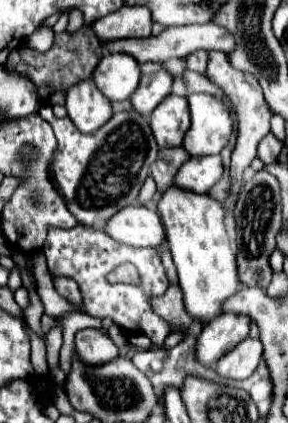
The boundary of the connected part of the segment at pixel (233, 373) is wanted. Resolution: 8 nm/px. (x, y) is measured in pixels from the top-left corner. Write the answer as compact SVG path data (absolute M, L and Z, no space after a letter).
M245 338L231 352L227 352L215 366L215 372L231 380L247 380L263 358L261 340Z

